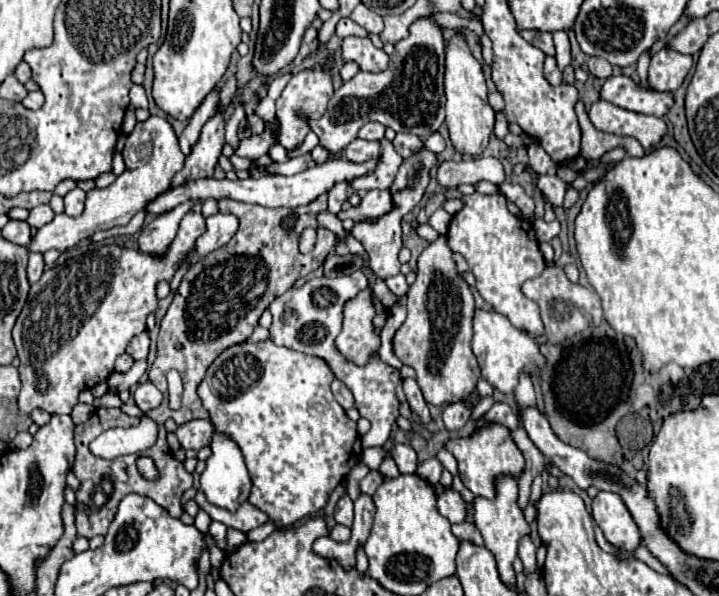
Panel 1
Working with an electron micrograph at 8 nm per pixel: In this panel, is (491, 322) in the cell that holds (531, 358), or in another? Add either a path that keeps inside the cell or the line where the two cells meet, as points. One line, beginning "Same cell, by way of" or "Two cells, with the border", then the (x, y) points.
Same cell, by way of (503, 349)

